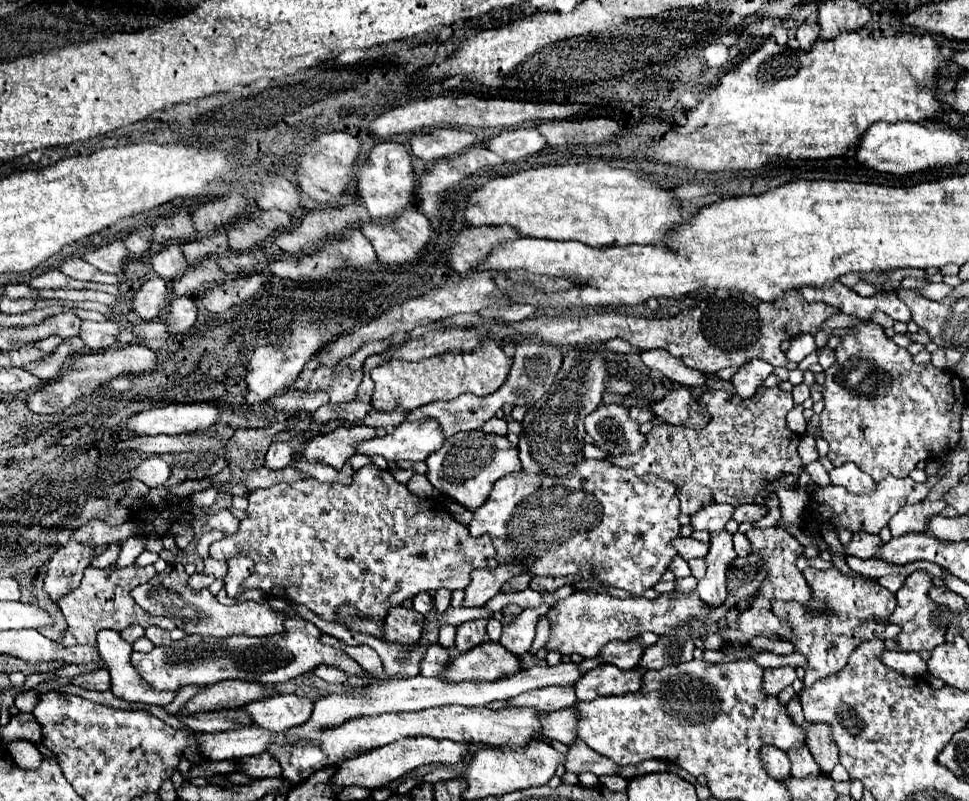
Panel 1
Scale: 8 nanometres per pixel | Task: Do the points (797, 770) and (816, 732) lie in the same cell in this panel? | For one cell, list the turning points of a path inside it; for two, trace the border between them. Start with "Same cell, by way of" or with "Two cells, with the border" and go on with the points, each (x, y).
Two cells, with the border (806, 748), (809, 748), (809, 751), (811, 752), (813, 759), (815, 759), (815, 761), (820, 765), (822, 774)

